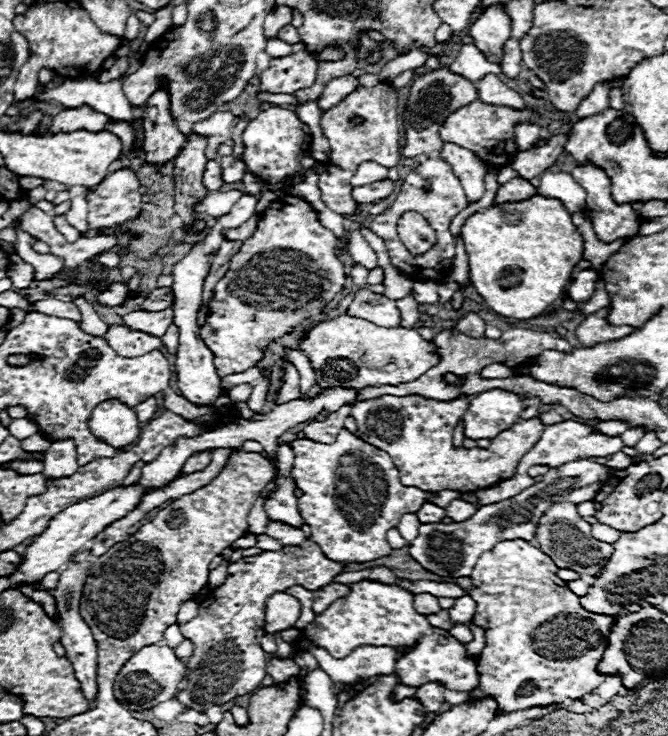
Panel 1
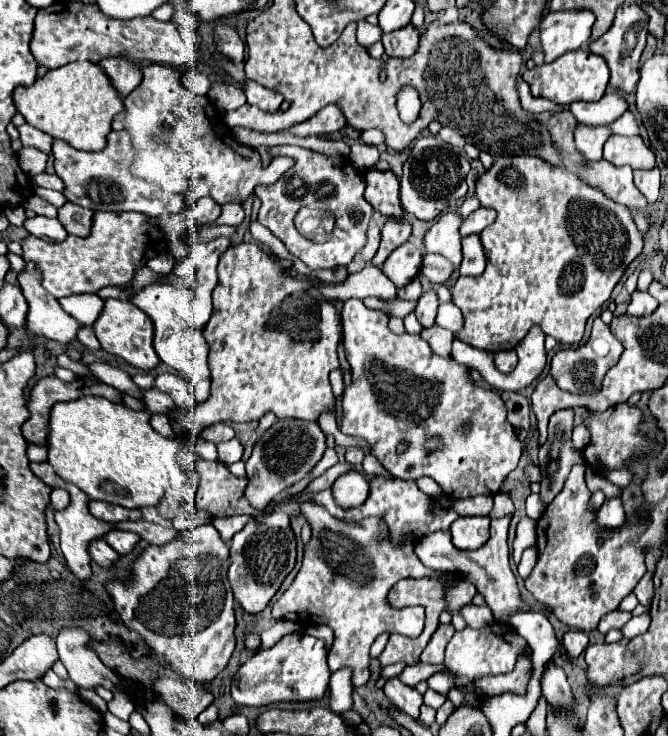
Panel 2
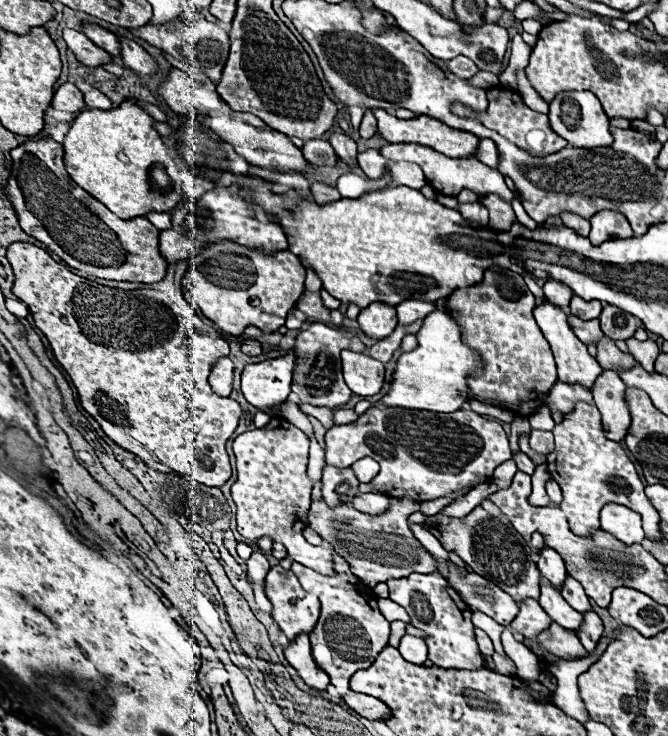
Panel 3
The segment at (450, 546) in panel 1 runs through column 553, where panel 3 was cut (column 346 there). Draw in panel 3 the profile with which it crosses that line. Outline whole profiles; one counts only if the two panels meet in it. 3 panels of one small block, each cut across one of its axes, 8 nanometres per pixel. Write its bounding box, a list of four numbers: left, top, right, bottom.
[322,468,358,504]

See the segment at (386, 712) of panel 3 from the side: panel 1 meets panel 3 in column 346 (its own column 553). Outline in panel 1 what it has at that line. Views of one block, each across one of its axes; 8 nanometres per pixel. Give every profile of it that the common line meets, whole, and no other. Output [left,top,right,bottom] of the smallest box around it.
[470,540,614,716]

